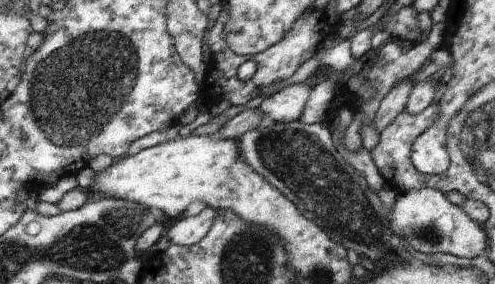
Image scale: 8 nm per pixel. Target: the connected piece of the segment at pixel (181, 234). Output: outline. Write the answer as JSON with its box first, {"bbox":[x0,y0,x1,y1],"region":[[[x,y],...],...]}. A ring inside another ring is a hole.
{"bbox":[167,207,218,246],"region":[[[206,207],[201,213],[192,217],[183,217],[177,221],[167,232],[167,236],[173,245],[193,246],[201,242],[218,215],[213,207]]]}

